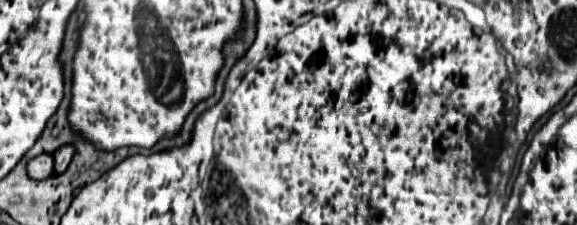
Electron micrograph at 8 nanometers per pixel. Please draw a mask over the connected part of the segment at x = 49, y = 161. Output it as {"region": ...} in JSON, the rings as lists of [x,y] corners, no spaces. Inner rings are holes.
{"region":[[[40,154],[34,160],[28,162],[28,174],[30,178],[44,180],[54,174],[54,156],[52,154]]]}

